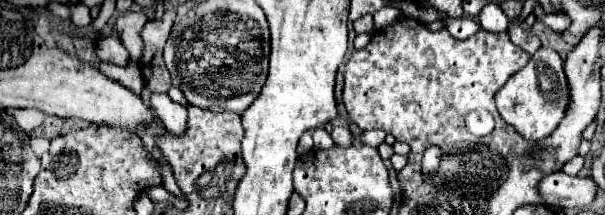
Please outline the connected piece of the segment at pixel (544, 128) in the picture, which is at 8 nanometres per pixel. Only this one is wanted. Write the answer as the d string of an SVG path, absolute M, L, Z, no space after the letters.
M541 47L531 61L497 91L495 101L501 117L513 125L521 137L529 141L549 137L565 117L565 107L569 107L569 83L563 73L563 59L553 49Z

